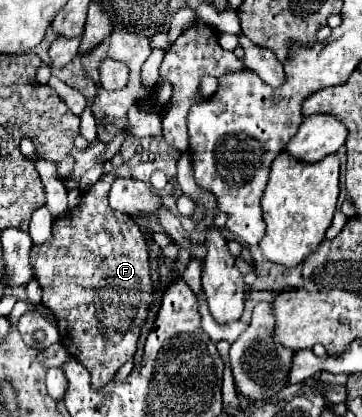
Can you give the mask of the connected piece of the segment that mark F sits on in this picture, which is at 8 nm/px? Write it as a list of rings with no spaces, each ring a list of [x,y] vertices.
[[[105,172],[99,182],[83,194],[81,208],[55,220],[53,236],[45,244],[33,246],[29,254],[33,276],[43,288],[41,304],[55,316],[61,344],[73,360],[79,360],[79,364],[85,366],[95,390],[109,384],[115,372],[133,358],[153,292],[149,278],[149,252],[139,226],[129,214],[115,212],[107,204],[107,192],[115,178],[113,172]]]

